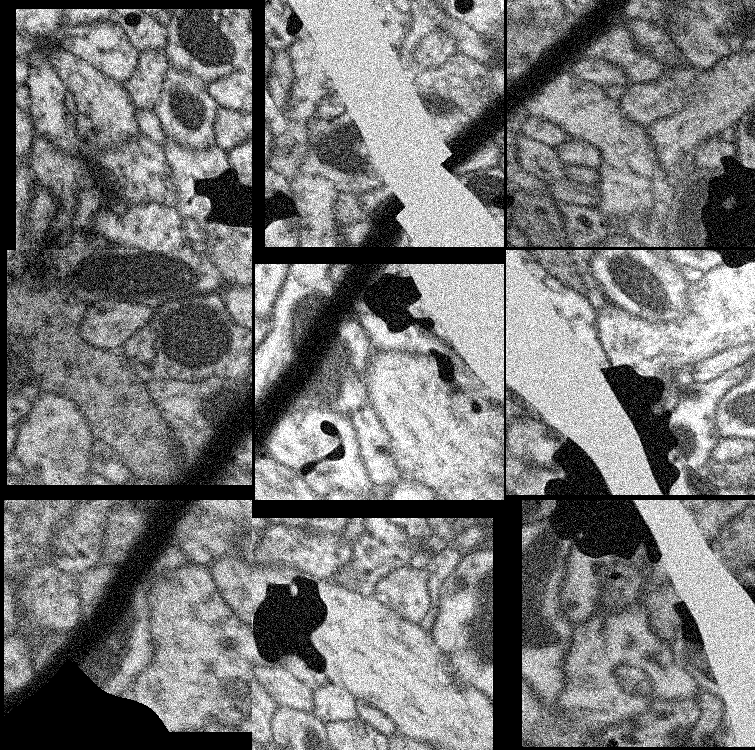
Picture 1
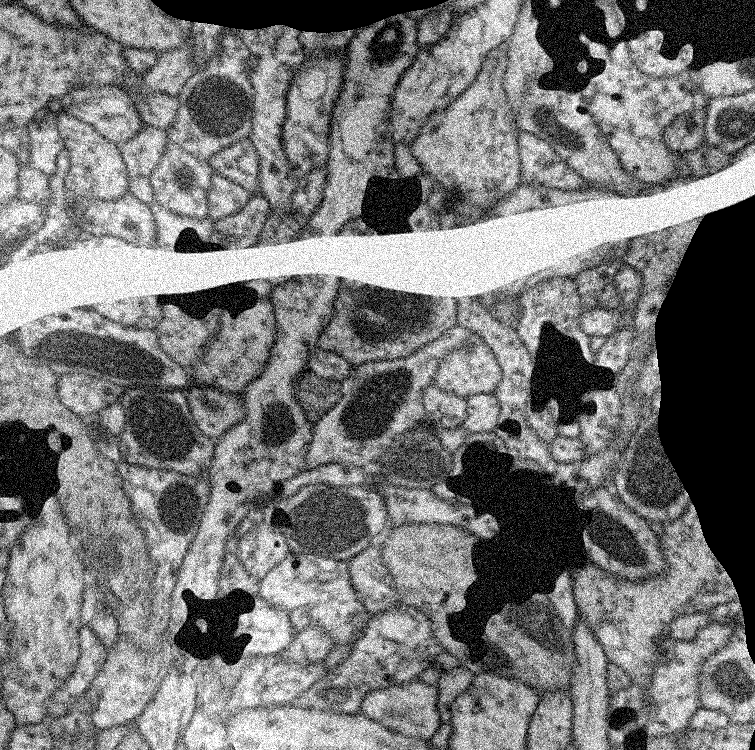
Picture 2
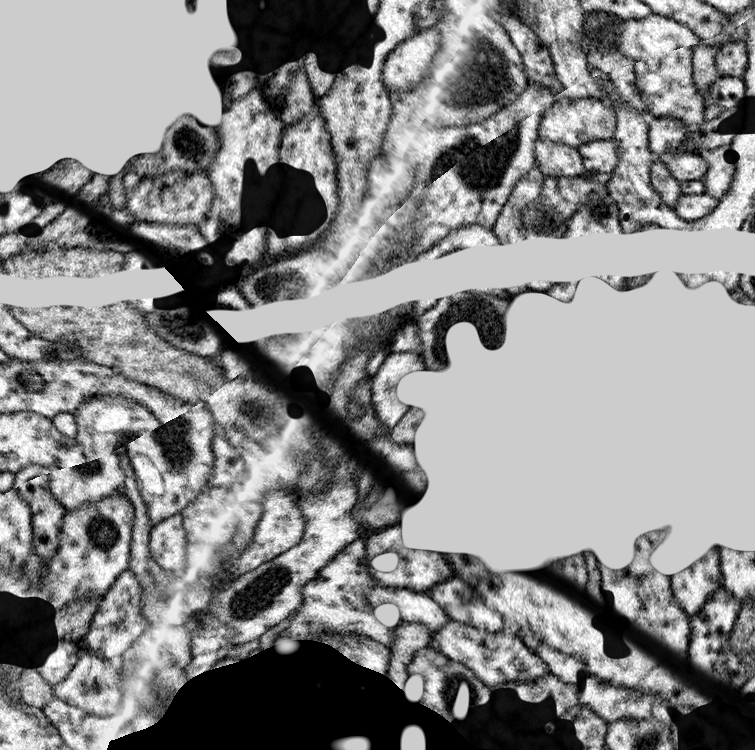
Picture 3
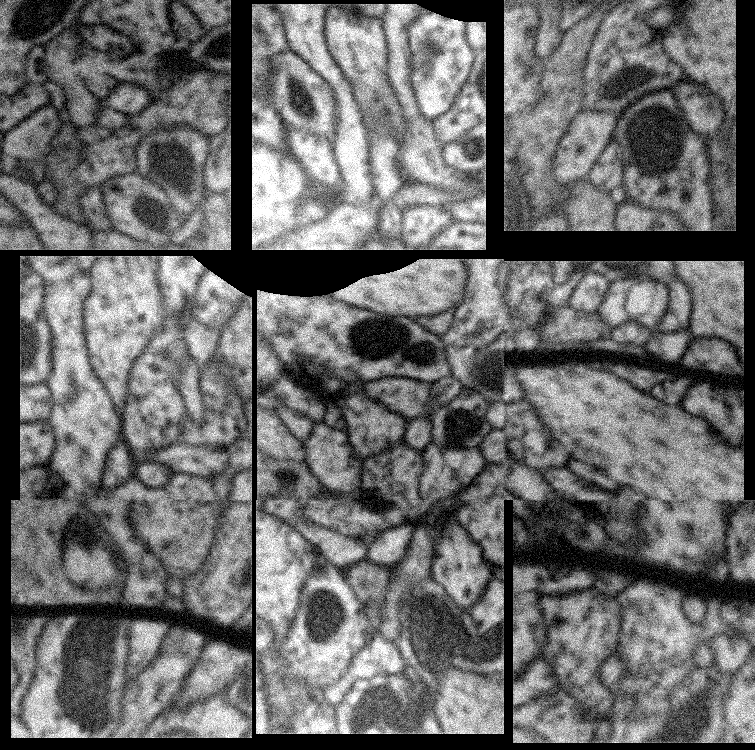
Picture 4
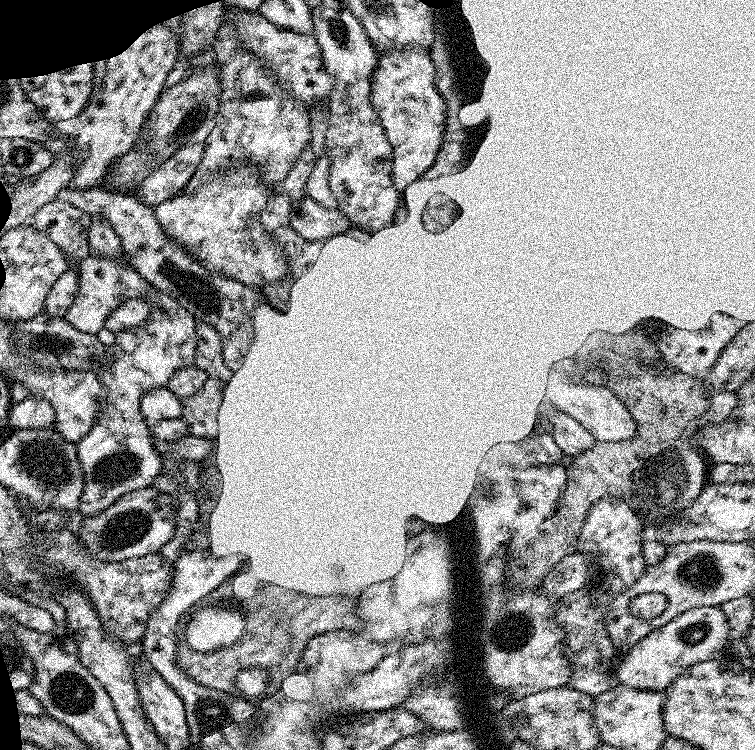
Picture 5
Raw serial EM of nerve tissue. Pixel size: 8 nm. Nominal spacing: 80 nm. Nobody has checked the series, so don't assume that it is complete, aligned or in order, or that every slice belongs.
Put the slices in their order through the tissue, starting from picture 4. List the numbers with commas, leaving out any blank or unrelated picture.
4, 5, 1, 2, 3

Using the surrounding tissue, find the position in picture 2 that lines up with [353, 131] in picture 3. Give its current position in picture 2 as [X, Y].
[299, 319]

